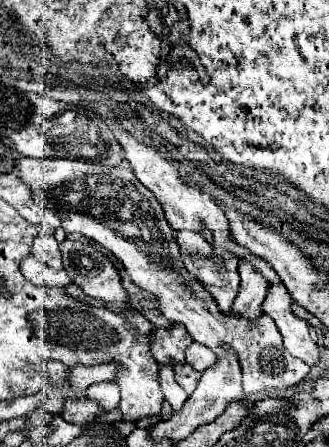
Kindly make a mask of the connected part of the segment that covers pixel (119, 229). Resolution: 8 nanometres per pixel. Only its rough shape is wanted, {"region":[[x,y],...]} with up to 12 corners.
{"region":[[22,157],[66,233],[110,249],[166,319],[242,367],[245,395],[288,389],[310,367],[270,315],[228,317],[186,273],[128,165]]}

